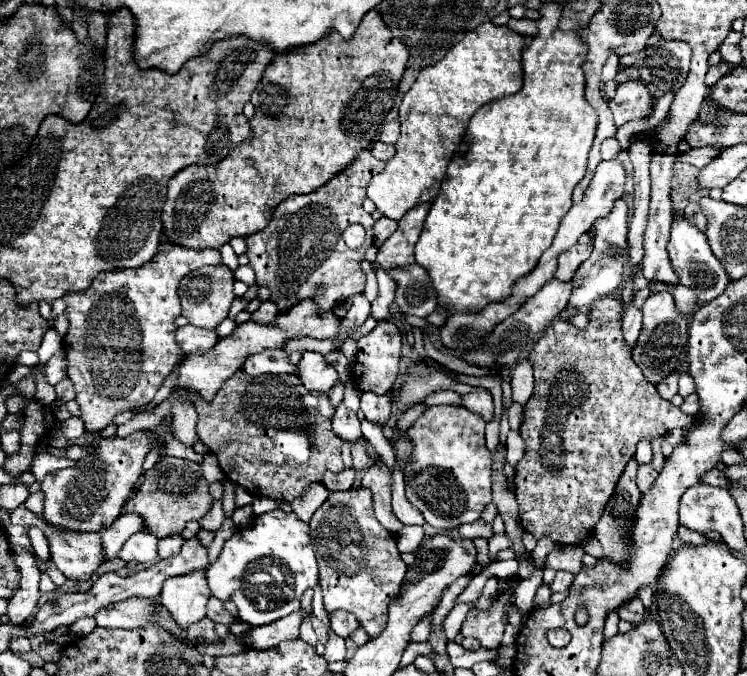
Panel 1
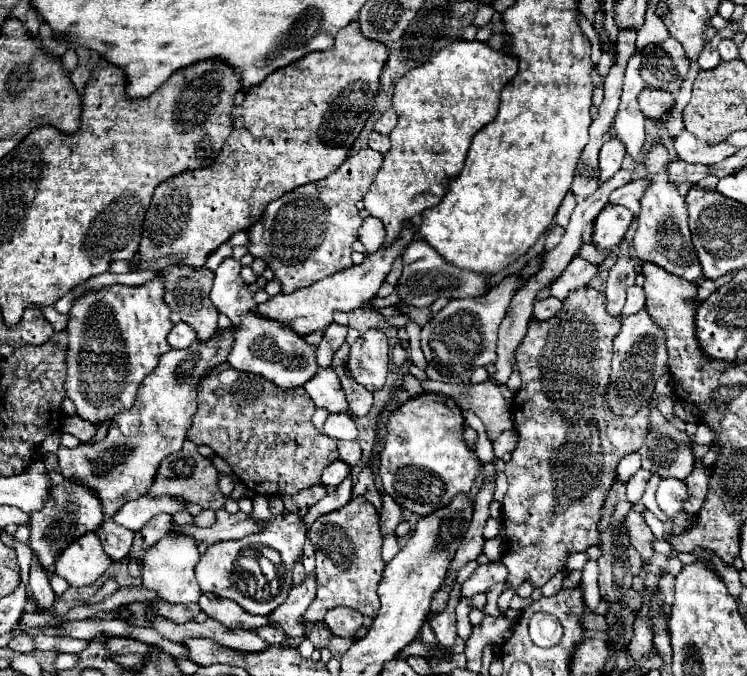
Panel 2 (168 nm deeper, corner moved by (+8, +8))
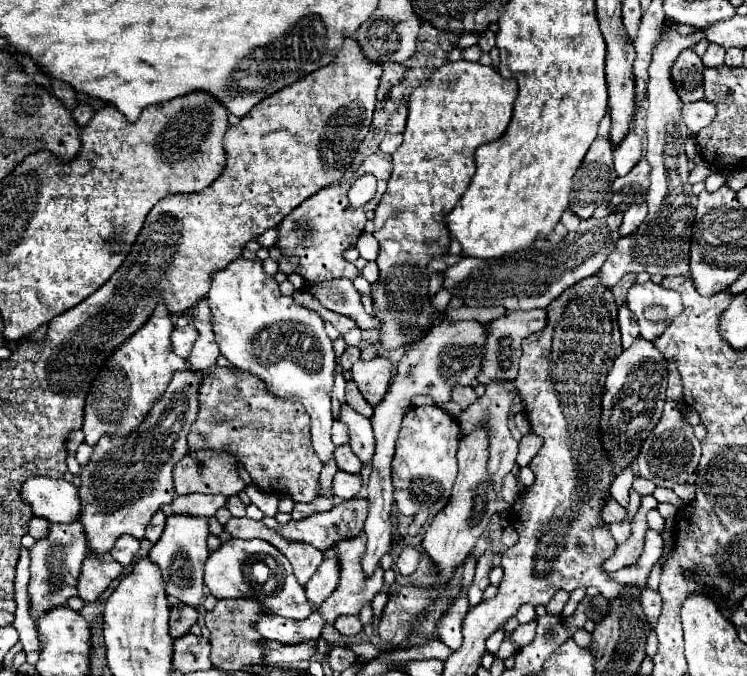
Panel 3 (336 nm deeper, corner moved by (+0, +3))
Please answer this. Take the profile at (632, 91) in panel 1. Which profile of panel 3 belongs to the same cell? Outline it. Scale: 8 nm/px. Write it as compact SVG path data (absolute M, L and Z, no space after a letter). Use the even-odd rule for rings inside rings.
M695 101L695 103L685 103L683 105L683 123L693 131L701 131L703 127L707 127L713 117L717 115L717 109L713 103L709 101Z

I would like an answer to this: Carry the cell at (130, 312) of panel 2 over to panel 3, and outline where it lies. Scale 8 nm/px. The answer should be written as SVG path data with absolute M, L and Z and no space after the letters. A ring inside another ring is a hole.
M157 305L149 321L107 359L107 365L95 379L85 403L83 433L87 445L97 445L103 435L121 437L131 433L161 399L173 373L187 369L187 361L171 353L171 331L171 315L167 313L165 305Z

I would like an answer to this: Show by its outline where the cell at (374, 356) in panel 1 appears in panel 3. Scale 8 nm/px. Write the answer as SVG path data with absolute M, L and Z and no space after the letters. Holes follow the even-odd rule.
M375 357L371 361L357 361L351 369L351 379L365 397L369 405L377 405L389 389L393 377L393 363L385 357Z

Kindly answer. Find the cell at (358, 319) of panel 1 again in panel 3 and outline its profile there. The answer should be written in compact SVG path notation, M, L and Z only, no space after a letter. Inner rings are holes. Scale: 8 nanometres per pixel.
M337 363L337 369L335 369L335 385L333 385L333 419L337 419L337 411L341 409L339 405L345 403L345 379L343 379L343 367L341 363Z

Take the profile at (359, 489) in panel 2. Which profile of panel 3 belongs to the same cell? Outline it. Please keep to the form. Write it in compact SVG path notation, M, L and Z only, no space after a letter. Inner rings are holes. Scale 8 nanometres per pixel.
M349 499L349 501L335 505L331 511L317 513L315 517L307 517L303 521L289 521L287 525L279 525L275 517L264 517L263 523L271 529L279 529L279 533L283 533L283 537L293 537L293 541L307 541L325 553L325 551L333 549L339 541L361 535L365 519L367 519L367 499Z

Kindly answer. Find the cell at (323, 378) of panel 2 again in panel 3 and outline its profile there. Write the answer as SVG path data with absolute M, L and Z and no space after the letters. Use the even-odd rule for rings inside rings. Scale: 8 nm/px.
M343 403L341 407L341 421L349 427L349 435L351 435L349 445L353 453L359 457L363 465L369 465L375 453L375 435L371 421L367 417L359 417L359 413L351 413L351 409L347 409L347 403Z

